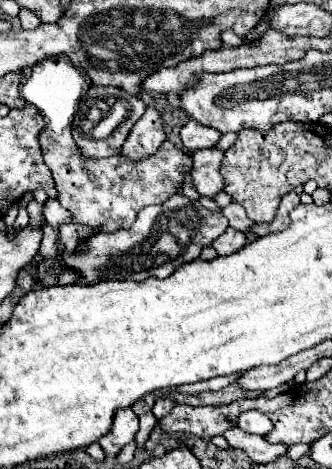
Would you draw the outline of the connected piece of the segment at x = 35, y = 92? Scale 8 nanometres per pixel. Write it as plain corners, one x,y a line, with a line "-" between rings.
54,56
30,68
22,68
20,94
28,104
40,110
40,116
44,116
44,130
40,132
44,162
52,170
58,202
72,212
74,222
86,224
94,228
94,232
130,228
144,206
162,204
182,188
184,174
190,170
192,160
170,140
166,140
154,156
142,160
140,164
124,160
122,156
96,160
80,156
80,150
72,140
72,120
84,94
84,82
84,74
66,56

